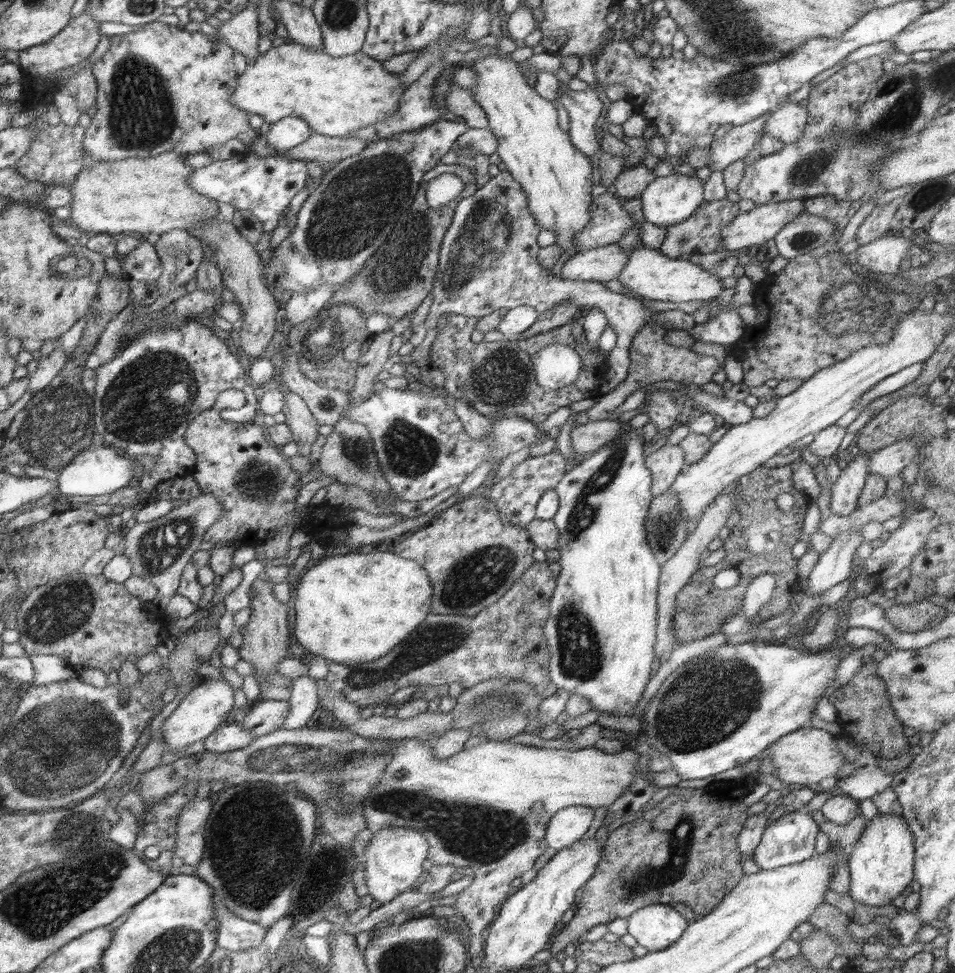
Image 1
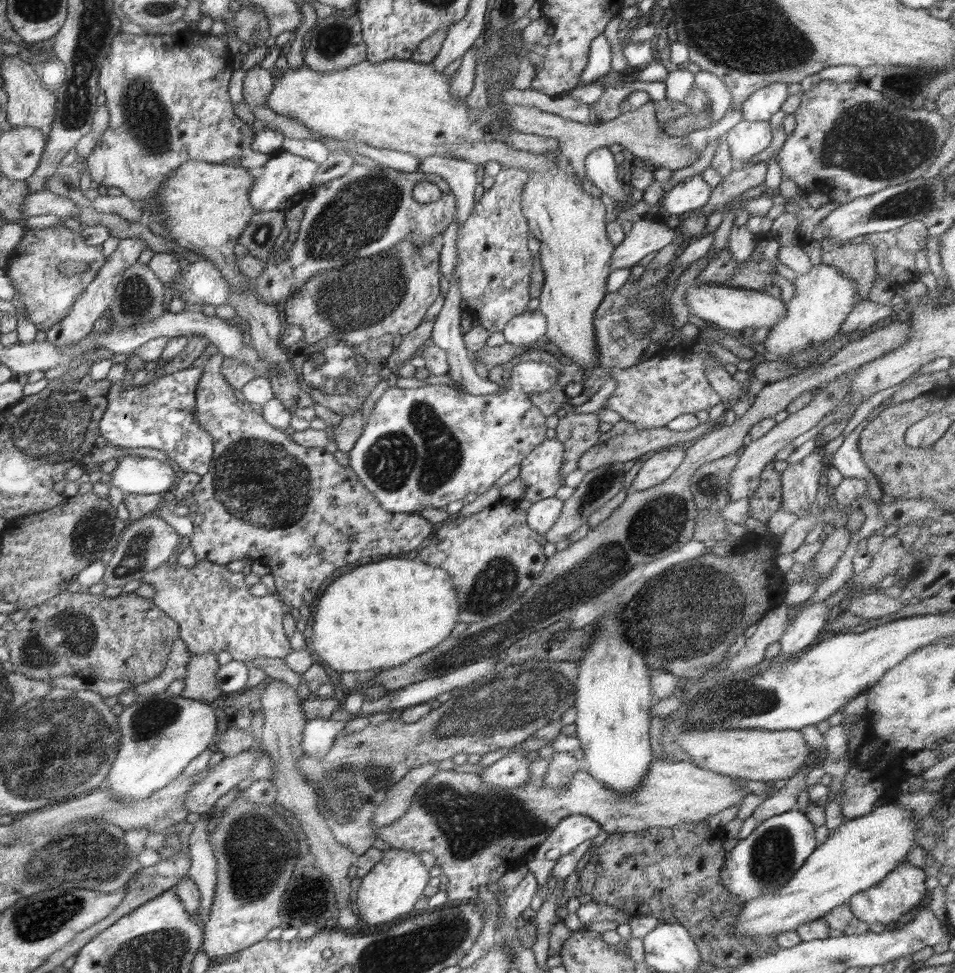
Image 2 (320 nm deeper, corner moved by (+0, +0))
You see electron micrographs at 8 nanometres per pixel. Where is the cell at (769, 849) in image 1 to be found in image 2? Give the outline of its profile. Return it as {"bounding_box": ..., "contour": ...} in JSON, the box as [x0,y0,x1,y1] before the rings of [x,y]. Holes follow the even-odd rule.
{"bounding_box":[719,809,818,904],"contour":[[[795,809],[767,818],[747,838],[739,839],[736,846],[725,853],[724,864],[719,870],[721,883],[743,904],[751,898],[770,894],[797,873],[818,845],[816,828],[806,813]]]}

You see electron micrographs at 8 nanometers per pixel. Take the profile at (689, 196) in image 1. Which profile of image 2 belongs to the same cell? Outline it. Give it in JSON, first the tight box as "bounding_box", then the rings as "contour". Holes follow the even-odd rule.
{"bounding_box":[662,175,713,215],"contour":[[[701,175],[686,176],[686,179],[678,182],[665,193],[662,209],[677,215],[698,210],[708,202],[712,191],[713,189]]]}

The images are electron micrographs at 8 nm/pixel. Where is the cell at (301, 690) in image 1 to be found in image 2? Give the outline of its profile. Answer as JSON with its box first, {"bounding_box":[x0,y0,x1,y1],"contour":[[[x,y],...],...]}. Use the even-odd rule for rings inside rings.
{"bounding_box":[301,718,348,759],"contour":[[[308,718],[303,730],[301,747],[305,754],[316,759],[331,749],[335,739],[345,728],[348,720],[326,720],[325,718]]]}

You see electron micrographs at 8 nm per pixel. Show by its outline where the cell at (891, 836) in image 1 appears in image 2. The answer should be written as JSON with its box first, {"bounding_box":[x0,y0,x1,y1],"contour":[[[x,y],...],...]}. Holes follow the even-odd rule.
{"bounding_box":[848,860,928,926],"contour":[[[906,860],[900,866],[891,870],[890,874],[878,884],[863,890],[861,893],[854,894],[848,902],[853,915],[858,920],[869,925],[874,924],[874,922],[880,922],[884,926],[886,924],[894,924],[904,914],[908,914],[918,904],[922,904],[922,900],[928,894],[928,889],[926,889],[926,884],[924,883],[928,874],[925,869],[918,868]]]}

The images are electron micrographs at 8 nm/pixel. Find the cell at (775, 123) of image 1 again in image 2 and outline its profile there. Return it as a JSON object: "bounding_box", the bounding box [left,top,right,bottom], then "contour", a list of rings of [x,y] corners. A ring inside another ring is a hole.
{"bounding_box":[724,119,773,164],"contour":[[[742,119],[732,127],[724,138],[730,157],[734,164],[751,161],[762,151],[766,150],[772,142],[773,129],[769,120],[764,122],[750,122]]]}

